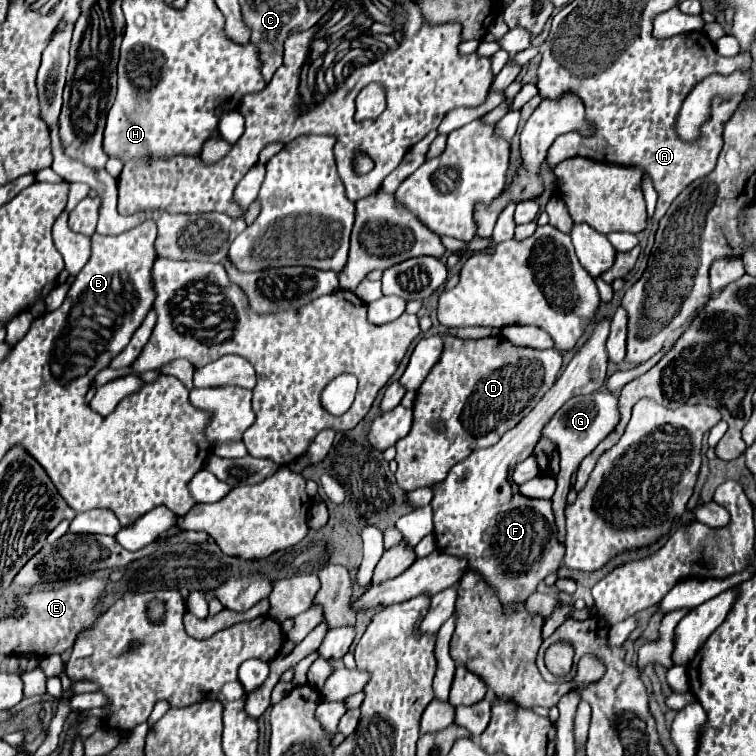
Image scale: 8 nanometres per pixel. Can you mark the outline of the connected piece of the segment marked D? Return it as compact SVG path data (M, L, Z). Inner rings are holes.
M448 328L440 332L440 338L444 338L444 354L440 356L440 362L432 366L428 378L422 382L416 394L412 430L408 432L406 438L396 442L396 450L398 450L396 452L396 462L398 462L396 482L404 492L410 492L422 486L432 486L444 480L450 468L466 460L476 448L488 448L494 442L498 442L502 434L510 430L512 426L516 426L536 406L536 402L552 388L562 368L562 356L554 348L532 350L528 346L514 346L502 336L462 340L458 336L452 336Z

